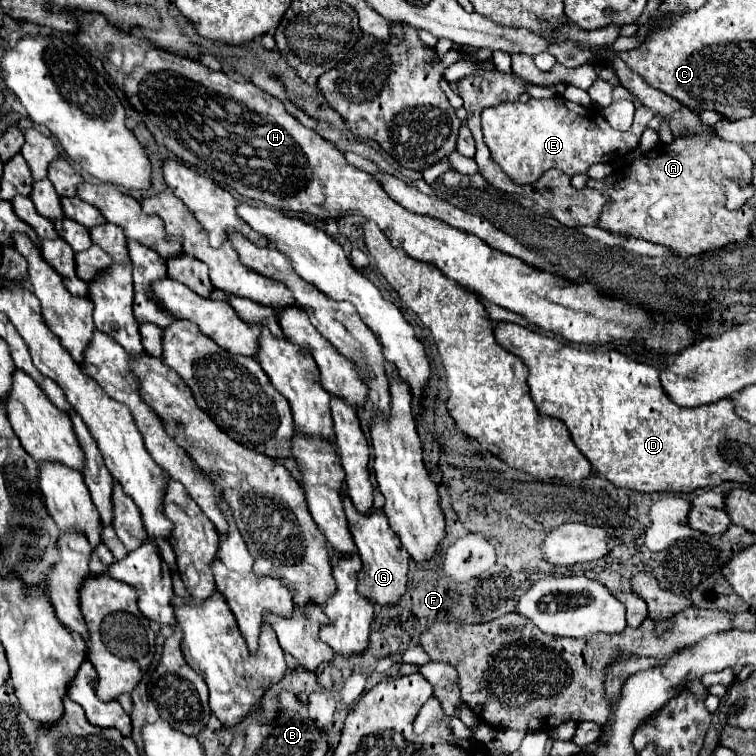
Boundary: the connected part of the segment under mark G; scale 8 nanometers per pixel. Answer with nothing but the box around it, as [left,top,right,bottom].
[343,496,409,606]

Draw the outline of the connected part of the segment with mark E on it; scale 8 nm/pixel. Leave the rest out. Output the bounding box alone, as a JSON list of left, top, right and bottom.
[481,96,655,184]

